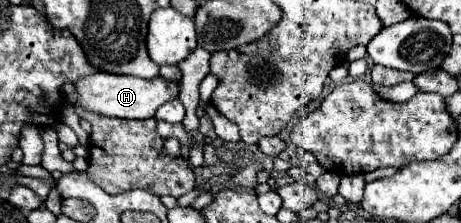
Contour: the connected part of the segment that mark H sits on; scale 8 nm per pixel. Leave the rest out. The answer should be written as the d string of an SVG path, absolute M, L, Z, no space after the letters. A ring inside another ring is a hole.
M94 73L78 79L74 83L76 91L76 107L82 107L86 111L104 115L104 117L116 117L116 119L148 119L154 117L156 109L178 97L178 83L168 81L164 77L154 79L138 79L130 75L108 75L108 73Z

